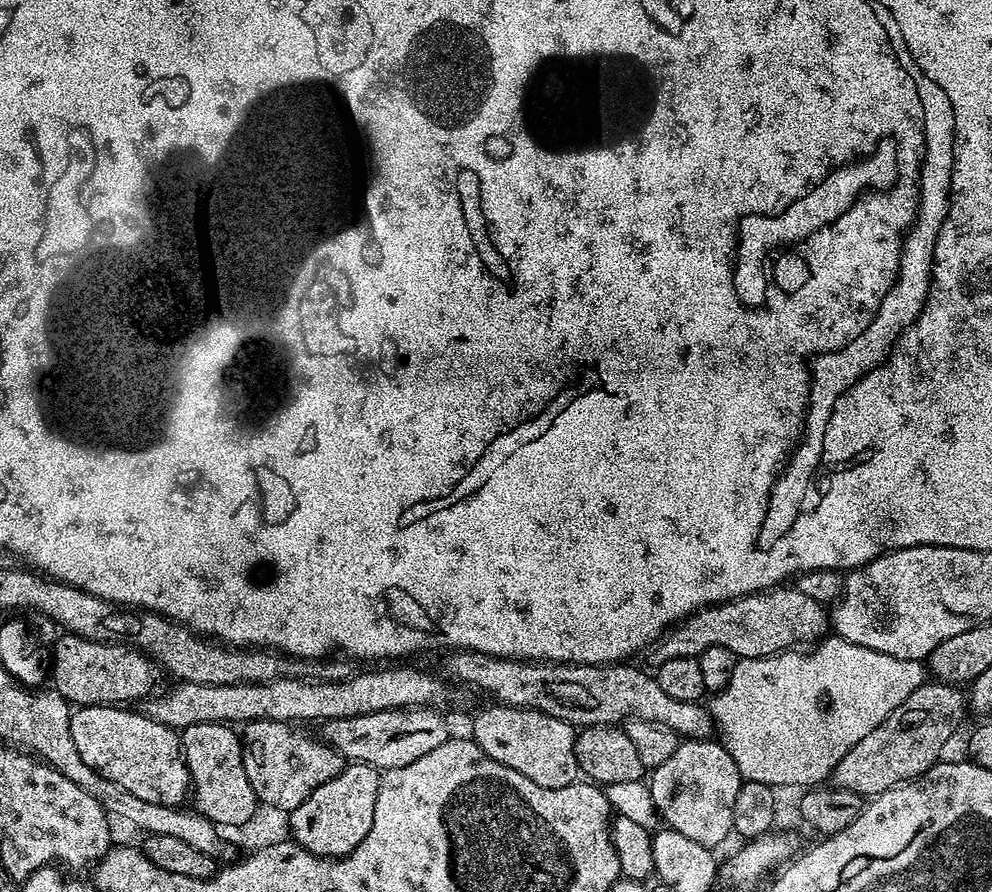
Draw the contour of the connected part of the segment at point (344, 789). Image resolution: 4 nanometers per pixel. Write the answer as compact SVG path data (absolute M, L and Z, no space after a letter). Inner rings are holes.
M345 763L338 775L330 778L330 782L322 782L302 806L288 813L291 839L315 856L335 858L353 852L374 823L374 802L381 775L381 769L369 764Z

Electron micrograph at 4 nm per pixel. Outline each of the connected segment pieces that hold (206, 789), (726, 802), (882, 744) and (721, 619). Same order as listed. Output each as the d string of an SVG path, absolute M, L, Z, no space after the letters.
M227 723L195 724L182 732L184 765L188 767L190 800L195 811L205 816L212 824L238 826L254 814L258 801L250 778L246 778L244 745L237 729Z
M685 739L674 750L674 754L662 766L651 769L652 780L647 781L650 794L654 798L659 819L667 827L672 828L678 834L686 834L693 842L702 842L702 846L715 849L728 835L733 835L732 823L734 822L734 800L736 799L742 777L734 758L724 748L723 743L715 739L689 740Z
M926 682L902 702L902 706L890 710L886 722L874 726L858 746L854 746L834 766L830 780L842 790L871 798L881 796L899 784L905 784L926 774L935 764L941 763L944 747L960 728L966 712L966 692L955 684Z
M777 586L767 592L740 596L724 604L709 604L691 612L651 645L650 653L656 666L679 656L698 657L702 650L710 650L710 646L726 646L726 650L739 659L749 660L811 645L827 637L829 632L830 612L825 605L814 602L814 598L802 594L802 590L794 586Z

